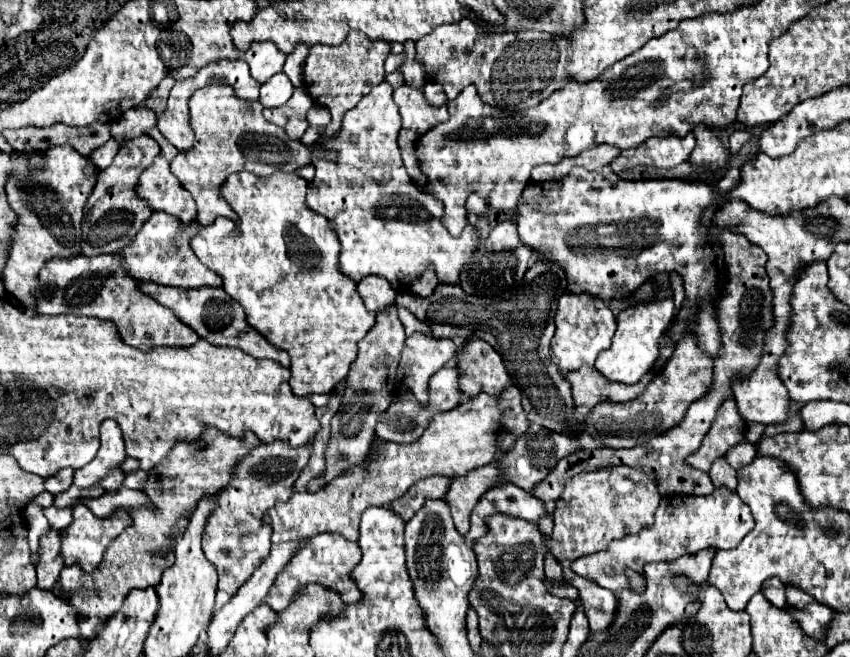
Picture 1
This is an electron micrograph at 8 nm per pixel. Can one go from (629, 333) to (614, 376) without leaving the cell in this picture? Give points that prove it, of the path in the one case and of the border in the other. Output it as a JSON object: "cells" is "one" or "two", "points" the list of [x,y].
{"cells":"one","points":[[624,358]]}

